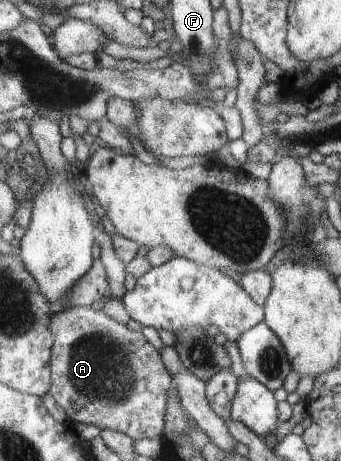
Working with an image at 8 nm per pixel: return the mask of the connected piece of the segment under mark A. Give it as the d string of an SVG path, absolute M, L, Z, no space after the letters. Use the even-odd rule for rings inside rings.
M75 306L54 312L49 329L55 338L51 395L67 413L68 419L92 425L101 431L110 429L123 432L136 441L159 440L167 427L167 408L175 382L163 363L163 356L141 331L132 331L128 325L115 321L103 310L96 311L90 306Z

